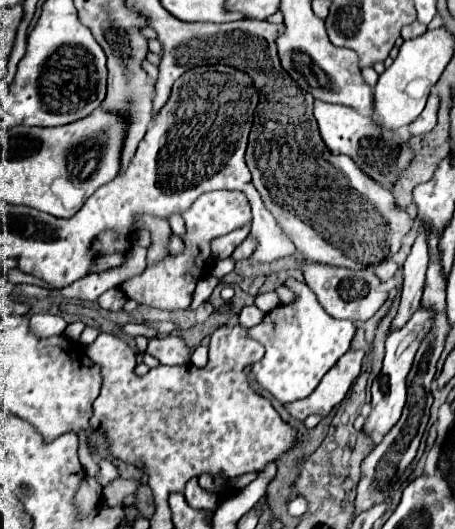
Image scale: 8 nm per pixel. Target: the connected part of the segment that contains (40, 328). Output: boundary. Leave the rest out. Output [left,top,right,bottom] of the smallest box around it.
[30,314,66,338]

